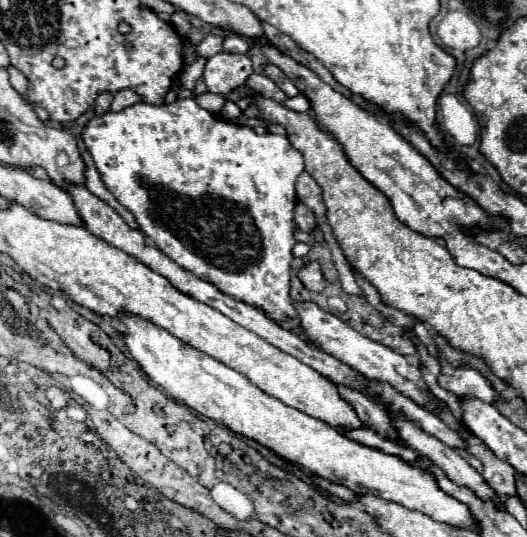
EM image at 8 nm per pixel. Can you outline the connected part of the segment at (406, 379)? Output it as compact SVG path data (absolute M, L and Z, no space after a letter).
M295 303L295 309L299 311L299 317L303 319L303 331L307 331L307 335L311 335L311 339L319 339L319 343L323 343L325 353L329 353L335 359L347 363L349 367L353 367L357 373L361 373L367 379L391 385L397 393L415 401L421 407L425 407L427 411L437 411L437 407L447 407L443 401L435 399L435 395L429 391L425 379L421 377L419 367L411 365L407 361L407 357L403 357L401 353L365 337L363 333L359 333L355 329L351 329L339 317L335 317L329 311L319 309L315 303Z

